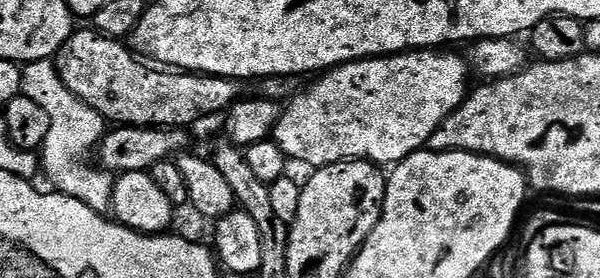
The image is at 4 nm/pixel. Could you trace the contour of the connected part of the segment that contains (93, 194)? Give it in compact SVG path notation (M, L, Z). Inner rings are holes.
M49 58L29 62L23 66L23 93L29 96L29 100L37 100L37 104L41 104L41 108L45 108L45 112L49 112L49 136L45 136L41 147L41 170L45 178L47 174L48 180L55 185L52 187L58 193L67 194L71 198L81 200L81 204L85 204L94 210L106 211L111 204L115 178L108 171L96 168L94 165L91 167L87 163L87 153L90 150L92 153L98 147L99 140L105 133L104 118L93 108L89 108L89 104L85 104L80 98L73 96L73 92L69 92L69 88L57 72L54 61Z

